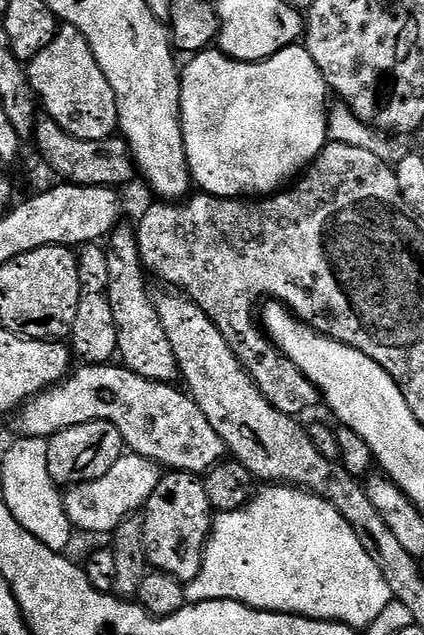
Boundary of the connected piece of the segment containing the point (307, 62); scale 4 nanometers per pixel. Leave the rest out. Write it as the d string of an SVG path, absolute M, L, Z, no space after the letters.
M296 45L293 47L286 47L285 49L281 49L277 52L273 57L269 57L268 59L262 59L261 61L257 61L256 63L242 63L241 61L237 61L236 59L230 59L227 55L223 54L222 51L218 49L206 49L200 51L198 54L192 54L190 58L186 61L187 68L184 66L181 71L181 78L179 81L179 88L181 89L181 97L179 98L179 120L183 123L183 144L185 145L185 153L187 154L187 164L189 165L189 169L191 170L191 178L193 180L194 186L198 188L200 192L216 195L217 197L221 197L222 199L241 199L244 197L270 197L280 189L286 188L288 184L292 182L300 173L307 170L308 167L311 166L311 162L318 157L319 154L323 151L323 148L327 146L329 140L327 135L327 119L329 112L329 102L327 103L327 95L329 96L329 88L327 86L327 82L323 79L323 74L321 73L321 69L317 69L317 61L313 61L313 57L310 53L307 52L306 46Z

